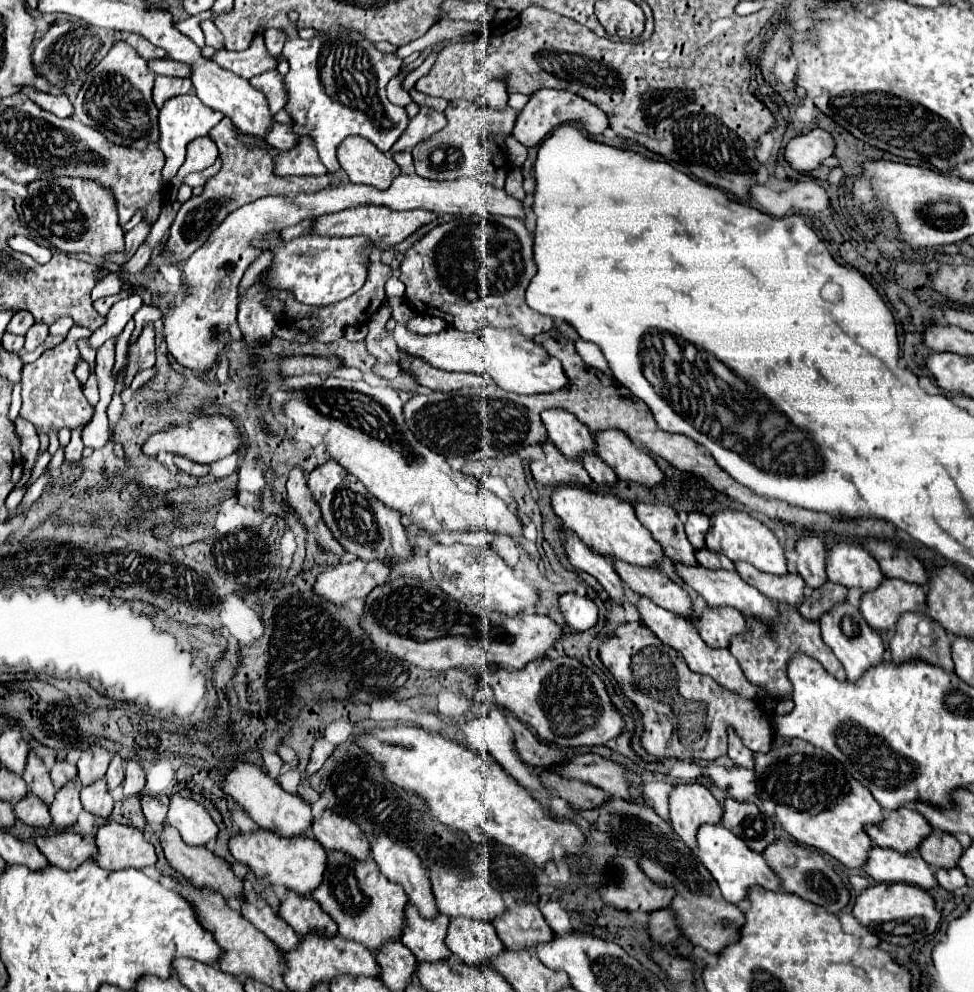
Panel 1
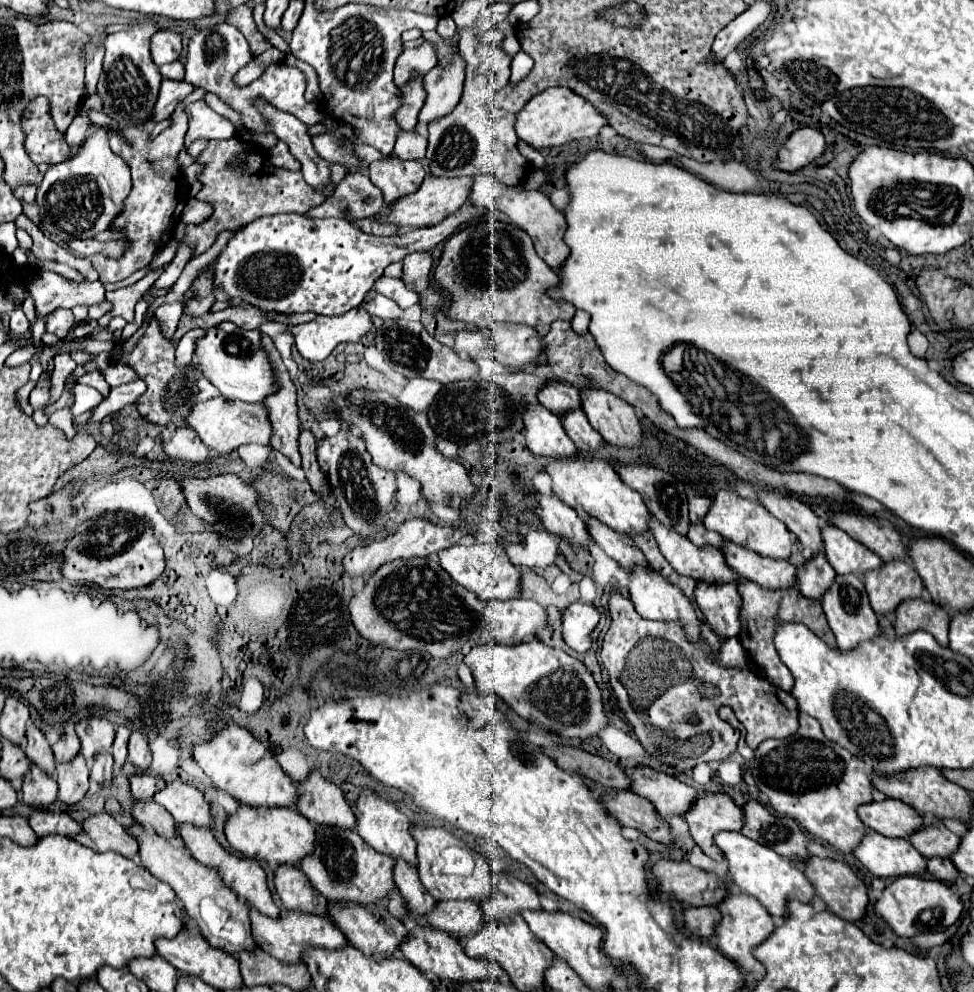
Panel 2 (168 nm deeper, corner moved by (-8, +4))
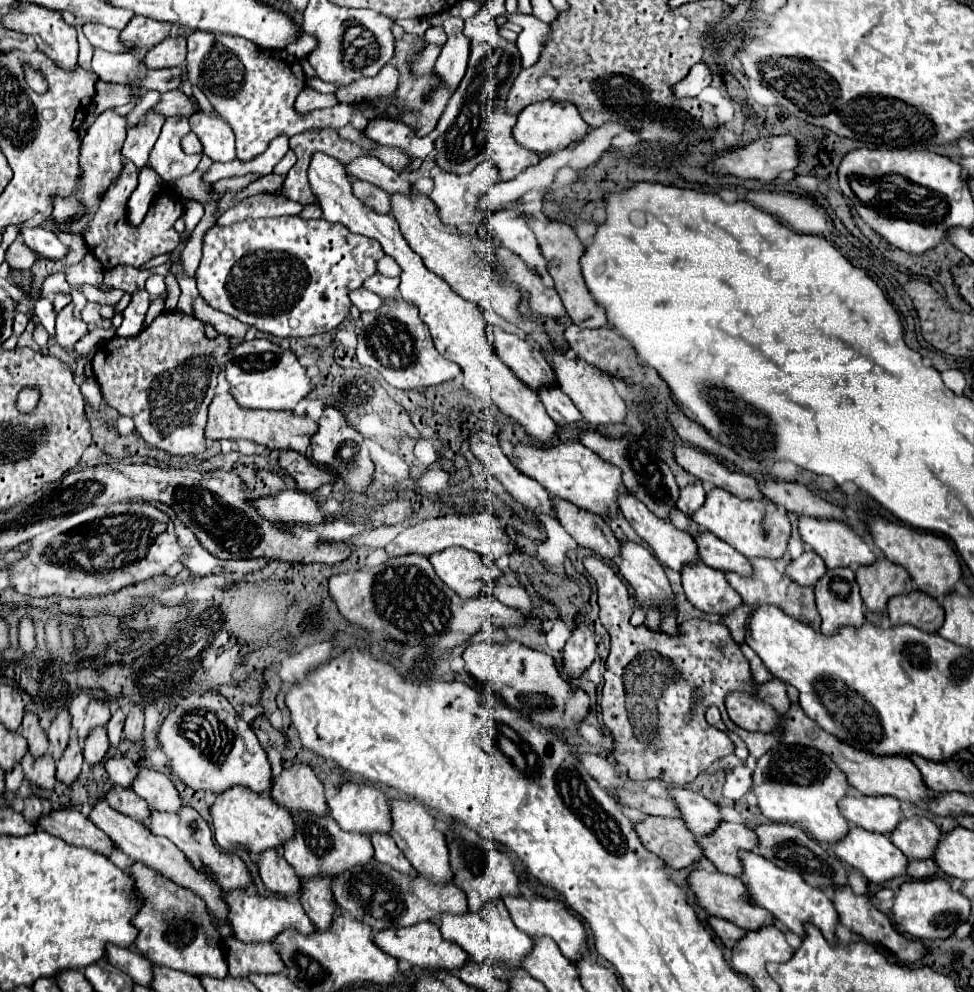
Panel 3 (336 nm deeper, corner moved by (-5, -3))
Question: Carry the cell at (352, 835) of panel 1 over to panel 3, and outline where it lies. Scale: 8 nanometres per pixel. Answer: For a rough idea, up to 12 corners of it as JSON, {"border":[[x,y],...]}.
{"border":[[308,764],[272,778],[270,796],[288,810],[328,812],[324,786]]}

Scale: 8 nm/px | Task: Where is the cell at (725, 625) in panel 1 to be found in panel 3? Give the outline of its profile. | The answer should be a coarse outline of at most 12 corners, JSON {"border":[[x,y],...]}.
{"border":[[702,562],[682,568],[688,600],[726,616],[742,604],[726,576]]}

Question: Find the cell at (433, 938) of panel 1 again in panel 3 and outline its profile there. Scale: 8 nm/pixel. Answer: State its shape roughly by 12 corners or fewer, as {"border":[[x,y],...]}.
{"border":[[370,834],[374,860],[402,874],[414,874],[388,834]]}

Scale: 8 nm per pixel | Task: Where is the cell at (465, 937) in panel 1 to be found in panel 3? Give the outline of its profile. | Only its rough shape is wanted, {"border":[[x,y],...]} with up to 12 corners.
{"border":[[376,860],[334,876],[342,912],[376,932],[464,914],[454,884]]}

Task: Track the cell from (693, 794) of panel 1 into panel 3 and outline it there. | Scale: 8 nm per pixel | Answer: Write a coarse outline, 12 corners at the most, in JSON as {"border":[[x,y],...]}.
{"border":[[722,822],[698,840],[718,872],[740,876],[740,850],[756,850],[756,832]]}

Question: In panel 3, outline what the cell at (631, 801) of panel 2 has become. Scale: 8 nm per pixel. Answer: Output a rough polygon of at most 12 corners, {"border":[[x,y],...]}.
{"border":[[648,816],[636,824],[642,844],[670,868],[704,858],[678,818]]}

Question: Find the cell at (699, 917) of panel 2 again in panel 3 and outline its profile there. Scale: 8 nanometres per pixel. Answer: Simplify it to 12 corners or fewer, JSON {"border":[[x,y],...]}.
{"border":[[710,918],[708,924],[732,948],[746,930],[724,918]]}

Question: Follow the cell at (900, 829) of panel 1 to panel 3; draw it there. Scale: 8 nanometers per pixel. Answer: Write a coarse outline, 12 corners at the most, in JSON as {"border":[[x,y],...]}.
{"border":[[844,796],[840,814],[864,830],[890,834],[900,802],[890,796]]}

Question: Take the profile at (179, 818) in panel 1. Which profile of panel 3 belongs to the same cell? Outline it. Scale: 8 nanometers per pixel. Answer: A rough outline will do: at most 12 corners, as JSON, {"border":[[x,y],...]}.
{"border":[[138,766],[130,786],[148,806],[178,812],[182,802],[166,774]]}

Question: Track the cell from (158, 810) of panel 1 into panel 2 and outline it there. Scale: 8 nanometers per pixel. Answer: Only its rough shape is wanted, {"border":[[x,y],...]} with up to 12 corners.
{"border":[[129,775],[135,801],[149,801],[161,789],[151,775]]}

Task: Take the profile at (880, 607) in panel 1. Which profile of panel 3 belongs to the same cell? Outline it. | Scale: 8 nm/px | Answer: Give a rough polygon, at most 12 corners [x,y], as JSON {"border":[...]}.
{"border":[[886,558],[858,566],[866,608],[882,612],[912,590],[910,574]]}

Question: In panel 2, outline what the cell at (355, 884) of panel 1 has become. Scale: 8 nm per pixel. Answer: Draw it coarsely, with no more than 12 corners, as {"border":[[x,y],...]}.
{"border":[[315,825],[301,861],[329,905],[379,905],[393,859],[357,831]]}

